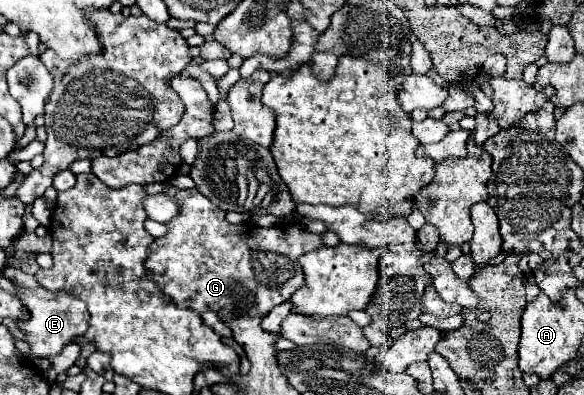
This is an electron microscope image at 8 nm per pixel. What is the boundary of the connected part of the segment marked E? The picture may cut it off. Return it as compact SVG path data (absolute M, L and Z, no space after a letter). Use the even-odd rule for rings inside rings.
M17 287L17 293L21 295L21 301L25 303L25 307L31 311L31 319L19 321L17 327L25 333L25 341L29 343L31 355L35 359L51 359L53 355L59 355L67 343L73 343L75 337L87 331L87 319L89 319L87 305L81 303L71 293L67 295L57 293L55 301L43 301L37 295L33 295L29 289L23 289L23 287Z

